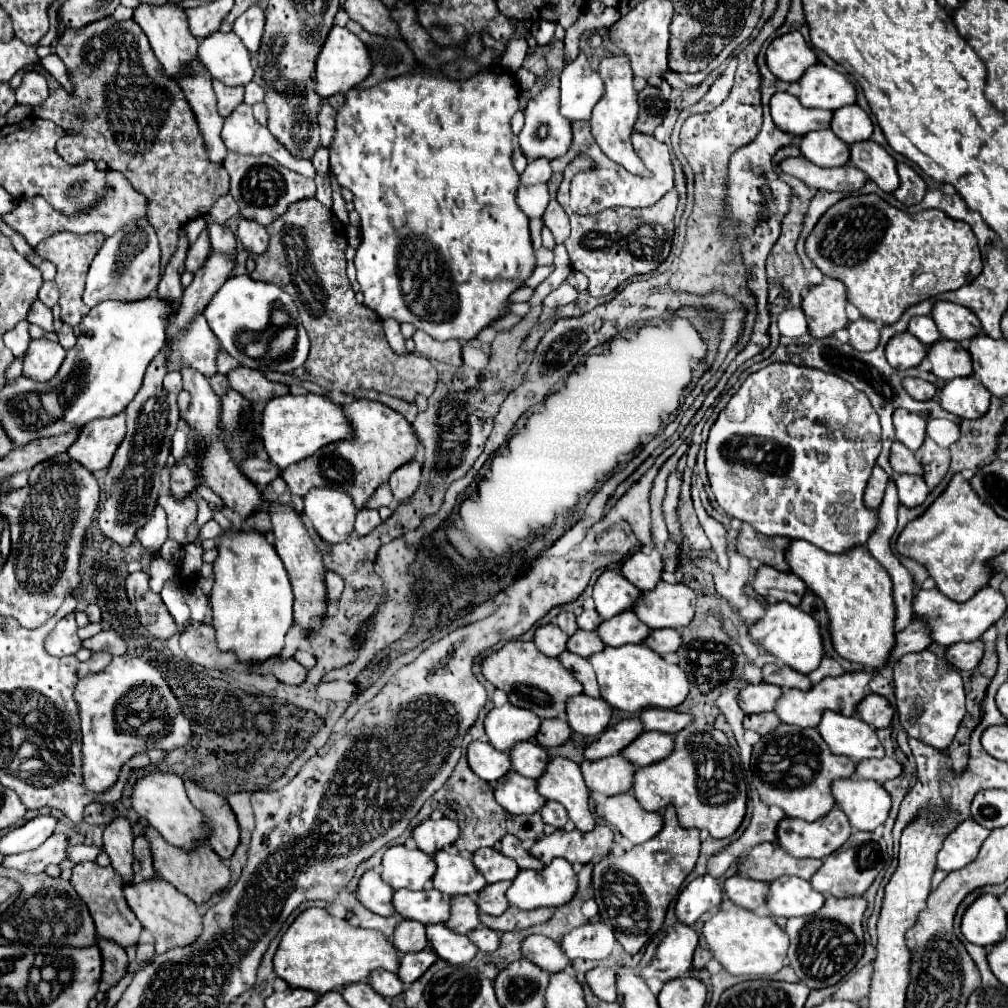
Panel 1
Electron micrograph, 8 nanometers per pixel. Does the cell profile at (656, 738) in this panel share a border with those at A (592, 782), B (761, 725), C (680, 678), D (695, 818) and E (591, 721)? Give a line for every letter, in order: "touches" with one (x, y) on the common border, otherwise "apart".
A: touches (627, 759)
B: apart
C: apart
D: touches (660, 759)
E: apart

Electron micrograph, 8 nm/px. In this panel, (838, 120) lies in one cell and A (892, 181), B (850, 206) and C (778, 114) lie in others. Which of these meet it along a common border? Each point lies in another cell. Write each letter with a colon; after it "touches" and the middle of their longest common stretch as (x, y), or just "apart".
A: touches (859, 141)
B: apart
C: touches (830, 119)

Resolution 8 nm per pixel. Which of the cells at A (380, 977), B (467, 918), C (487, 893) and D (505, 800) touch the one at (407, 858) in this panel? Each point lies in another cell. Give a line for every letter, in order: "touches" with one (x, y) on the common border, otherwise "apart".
A: apart
B: apart
C: apart
D: apart

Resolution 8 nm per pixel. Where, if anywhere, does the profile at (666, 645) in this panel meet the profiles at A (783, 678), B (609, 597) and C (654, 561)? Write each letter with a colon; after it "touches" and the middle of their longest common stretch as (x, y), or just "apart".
A: apart
B: apart
C: apart

